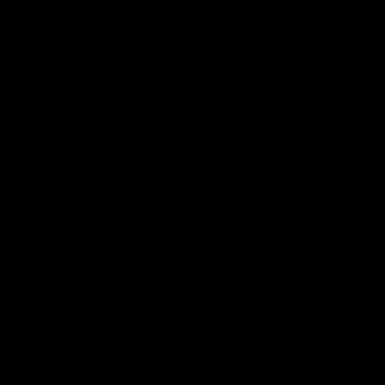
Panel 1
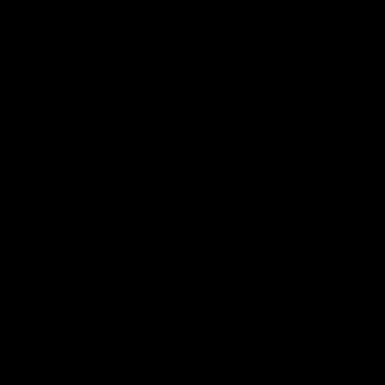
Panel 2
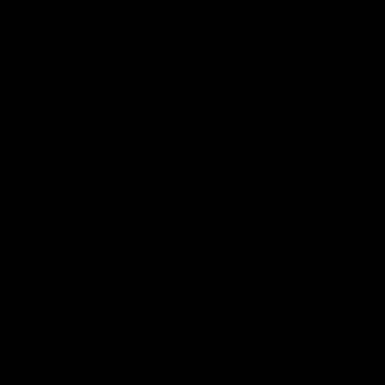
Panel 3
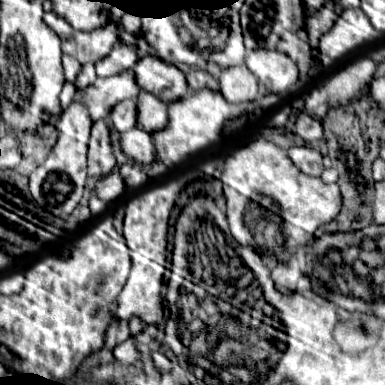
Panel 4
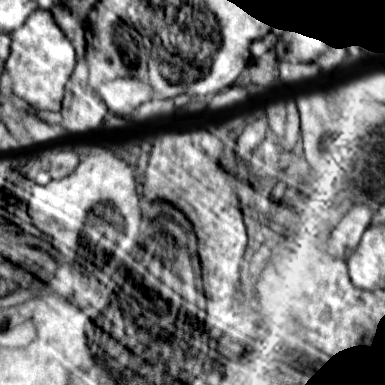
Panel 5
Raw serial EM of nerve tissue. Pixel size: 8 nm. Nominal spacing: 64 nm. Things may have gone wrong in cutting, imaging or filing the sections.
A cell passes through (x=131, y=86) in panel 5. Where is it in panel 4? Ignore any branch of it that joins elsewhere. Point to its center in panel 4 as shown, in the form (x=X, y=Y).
(x=275, y=71)

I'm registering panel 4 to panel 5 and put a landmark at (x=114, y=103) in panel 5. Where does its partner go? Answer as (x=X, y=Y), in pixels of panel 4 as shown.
(x=280, y=79)

